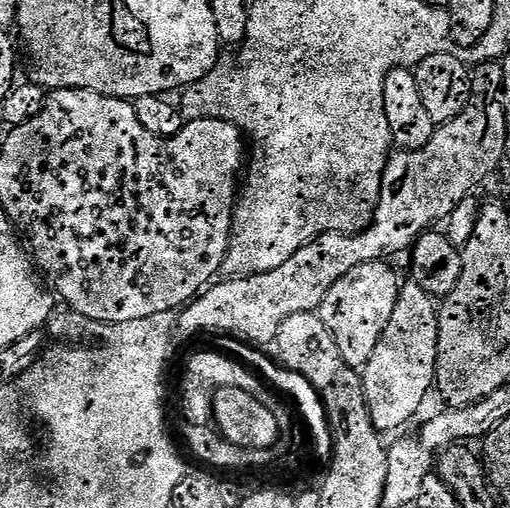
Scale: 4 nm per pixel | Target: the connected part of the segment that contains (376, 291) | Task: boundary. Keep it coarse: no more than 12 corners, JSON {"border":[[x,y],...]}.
{"border":[[377,261],[330,285],[318,314],[363,369],[401,284]]}

